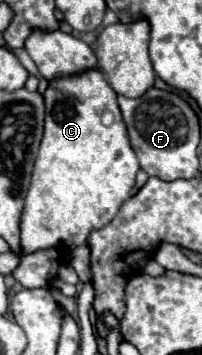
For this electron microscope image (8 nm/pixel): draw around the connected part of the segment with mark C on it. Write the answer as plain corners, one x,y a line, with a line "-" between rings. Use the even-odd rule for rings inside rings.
87,69
75,75
63,75
49,81
45,97
45,135
39,145
39,155
33,169
33,181
25,199
21,219
21,247
23,253
37,249
67,247
75,249
87,243
89,231
105,227
119,211
121,203
131,195
139,159
129,145
125,121
117,105
117,93
105,81
99,69

